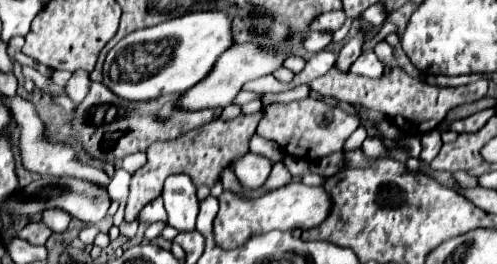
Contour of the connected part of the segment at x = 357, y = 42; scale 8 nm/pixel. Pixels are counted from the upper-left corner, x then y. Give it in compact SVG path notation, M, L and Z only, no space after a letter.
M361 27L359 35L355 35L353 39L349 39L349 41L343 45L343 49L341 49L339 57L337 57L337 63L335 63L337 67L349 69L351 63L361 55L361 51L363 51L363 43L365 43L365 33L367 33L367 29Z

